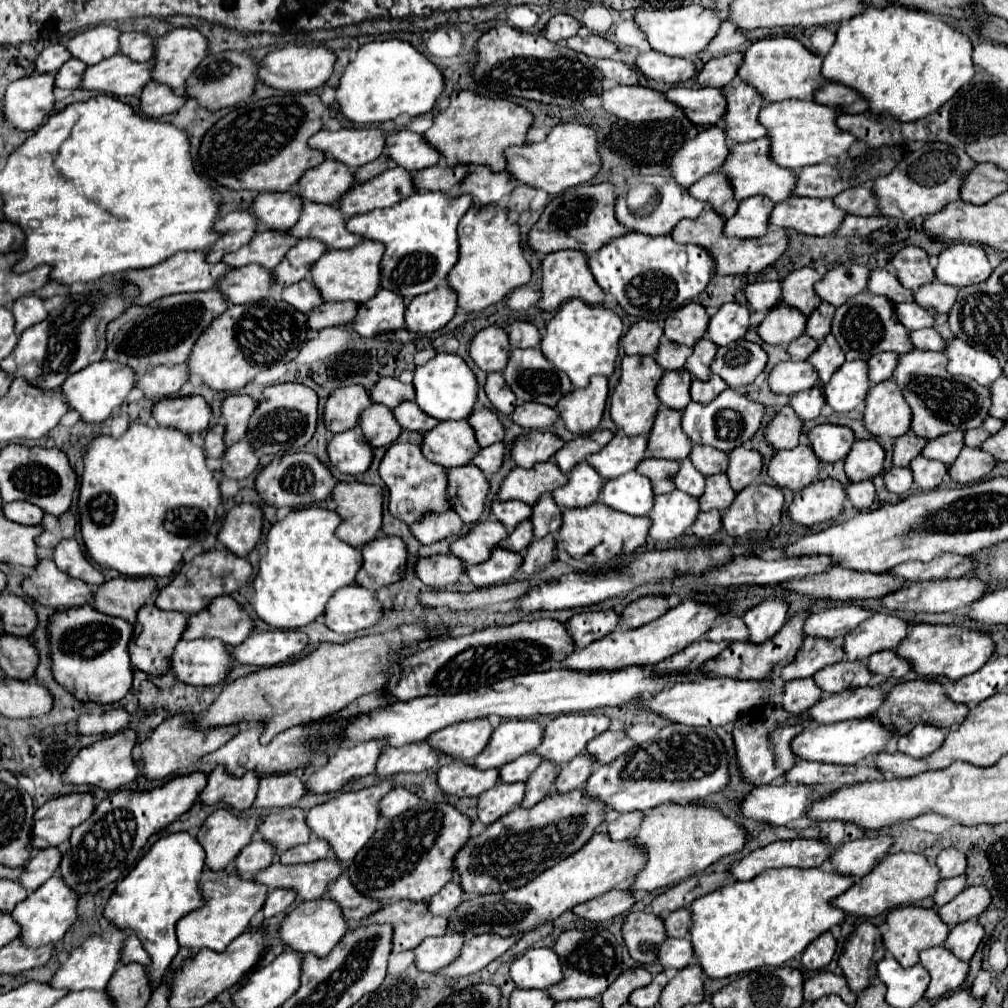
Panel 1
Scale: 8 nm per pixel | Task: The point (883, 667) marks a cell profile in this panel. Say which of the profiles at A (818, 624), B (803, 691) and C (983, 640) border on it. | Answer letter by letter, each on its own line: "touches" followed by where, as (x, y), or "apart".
A: apart
B: apart
C: touches (904, 658)

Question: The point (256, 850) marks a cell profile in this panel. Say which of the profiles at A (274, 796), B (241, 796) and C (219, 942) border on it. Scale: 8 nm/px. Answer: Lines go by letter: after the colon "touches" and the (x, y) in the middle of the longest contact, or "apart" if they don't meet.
A: apart
B: apart
C: touches (241, 875)

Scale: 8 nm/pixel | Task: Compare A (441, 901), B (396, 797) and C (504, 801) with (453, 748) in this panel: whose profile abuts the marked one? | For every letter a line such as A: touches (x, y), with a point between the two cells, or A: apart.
A: apart
B: apart
C: apart

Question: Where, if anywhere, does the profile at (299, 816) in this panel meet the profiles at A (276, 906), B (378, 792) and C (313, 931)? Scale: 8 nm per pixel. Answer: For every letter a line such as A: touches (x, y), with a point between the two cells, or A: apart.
A: apart
B: touches (307, 824)
C: apart

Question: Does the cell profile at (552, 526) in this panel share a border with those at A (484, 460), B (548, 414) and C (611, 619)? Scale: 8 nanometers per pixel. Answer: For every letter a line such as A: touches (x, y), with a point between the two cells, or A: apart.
A: apart
B: apart
C: apart

